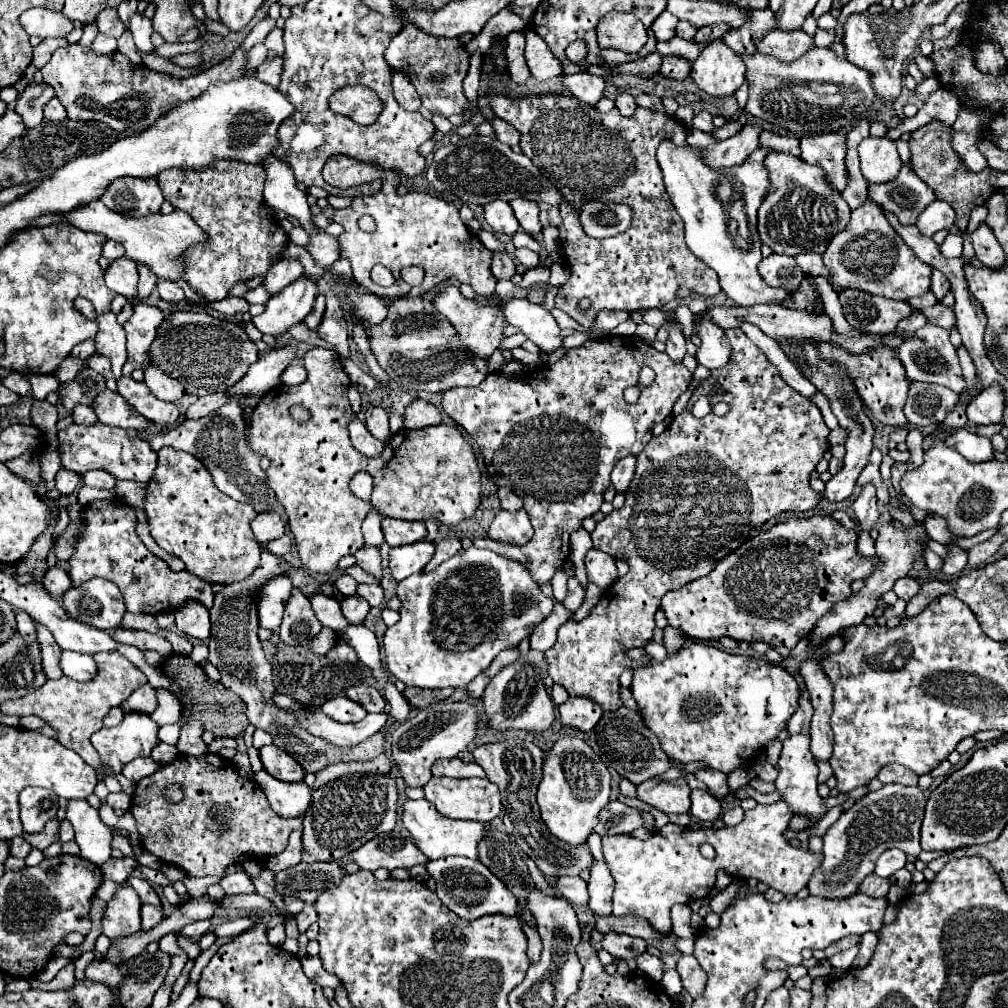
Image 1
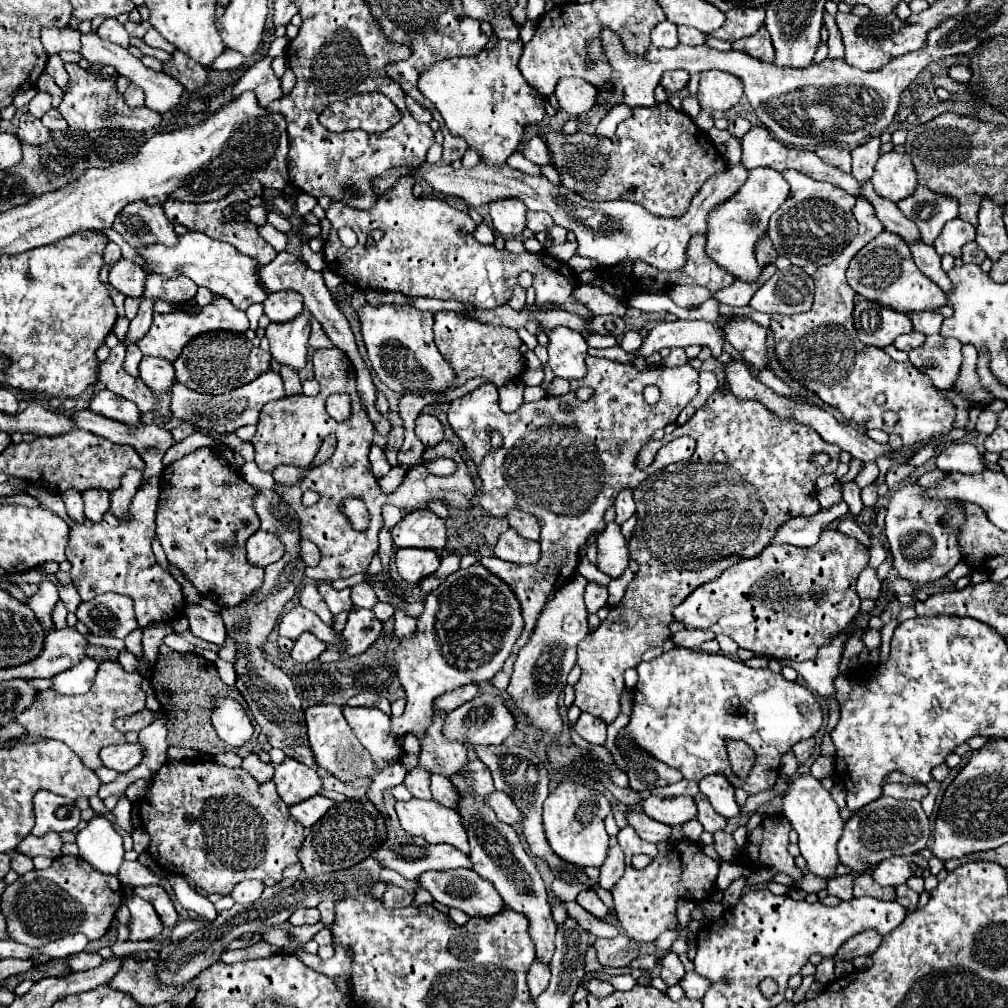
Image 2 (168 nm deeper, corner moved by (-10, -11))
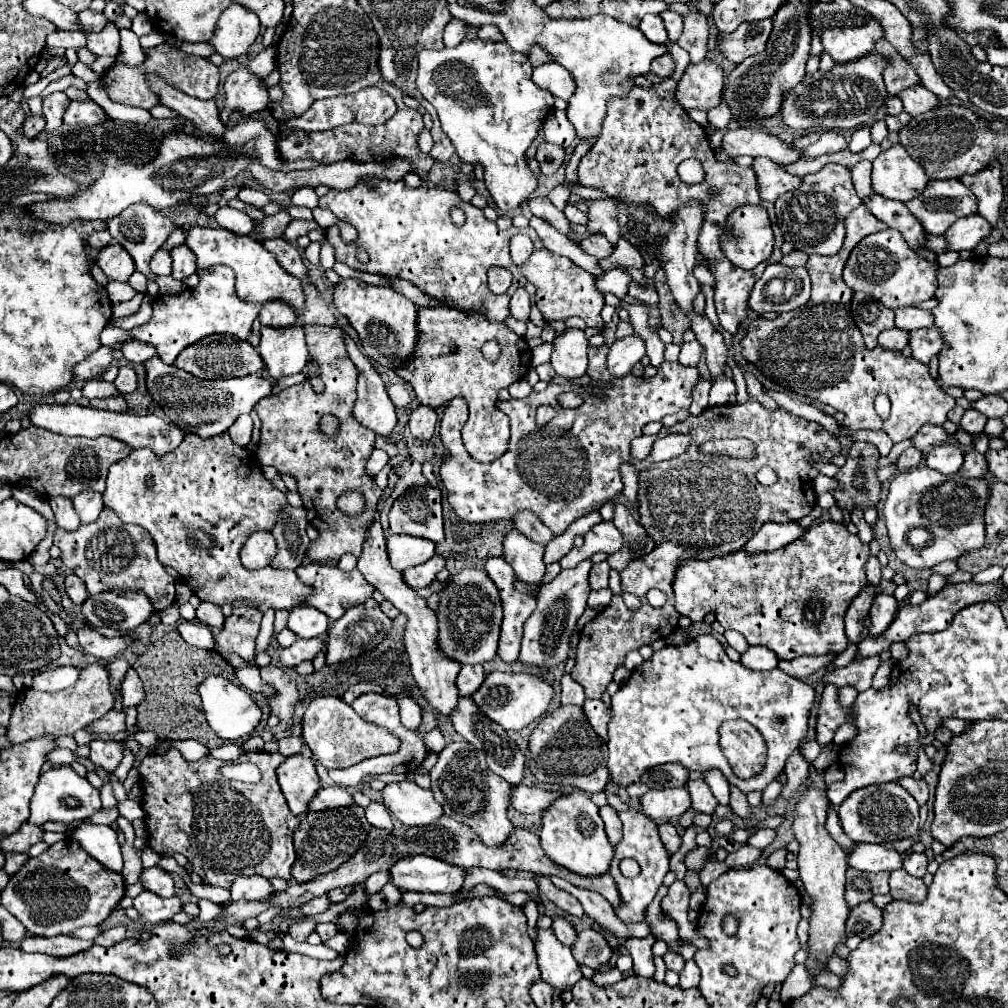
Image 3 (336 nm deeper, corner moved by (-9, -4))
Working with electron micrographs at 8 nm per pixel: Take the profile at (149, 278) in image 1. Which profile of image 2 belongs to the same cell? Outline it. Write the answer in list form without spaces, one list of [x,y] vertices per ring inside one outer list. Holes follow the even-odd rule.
[[[142,299],[140,309],[138,309],[138,315],[130,321],[130,331],[128,331],[126,341],[124,341],[126,345],[142,339],[142,335],[150,329],[150,325],[152,325],[152,315],[154,315],[154,309],[152,309],[154,303],[156,303],[156,301],[146,301],[146,299]]]

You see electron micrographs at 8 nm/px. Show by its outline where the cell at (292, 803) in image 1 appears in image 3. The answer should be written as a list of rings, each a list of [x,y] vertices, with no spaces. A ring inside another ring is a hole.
[[[329,786],[329,788],[321,788],[317,792],[317,796],[309,804],[309,808],[311,810],[329,810],[329,808],[343,808],[343,806],[351,806],[351,804],[353,804],[353,796],[345,788]]]

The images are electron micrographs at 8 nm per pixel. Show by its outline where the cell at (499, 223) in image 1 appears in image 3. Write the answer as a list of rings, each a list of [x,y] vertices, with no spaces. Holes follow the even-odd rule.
[[[479,38],[463,40],[455,48],[423,50],[419,52],[417,88],[439,114],[441,128],[455,146],[455,152],[465,164],[481,164],[485,172],[485,186],[491,192],[499,210],[509,212],[517,208],[537,186],[537,176],[529,170],[525,150],[535,140],[545,116],[553,108],[553,94],[531,82],[531,62],[525,54],[509,50],[505,42],[485,42]]]

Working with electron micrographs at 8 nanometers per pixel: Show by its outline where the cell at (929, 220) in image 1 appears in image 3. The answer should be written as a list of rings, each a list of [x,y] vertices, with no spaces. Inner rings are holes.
[[[979,214],[967,216],[957,220],[947,232],[945,238],[949,240],[949,250],[975,250],[979,242],[983,242],[991,234],[993,226],[981,218]]]

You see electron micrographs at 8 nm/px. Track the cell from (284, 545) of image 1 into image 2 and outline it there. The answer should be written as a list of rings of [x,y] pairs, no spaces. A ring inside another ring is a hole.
[[[300,539],[300,557],[308,567],[316,567],[320,561],[320,551],[312,541]]]

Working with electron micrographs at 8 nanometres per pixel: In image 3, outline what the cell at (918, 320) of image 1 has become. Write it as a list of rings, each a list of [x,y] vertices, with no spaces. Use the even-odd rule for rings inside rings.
[[[891,328],[891,330],[881,332],[879,338],[877,338],[877,342],[885,350],[903,350],[907,346],[907,342],[909,342],[909,334],[905,330]]]

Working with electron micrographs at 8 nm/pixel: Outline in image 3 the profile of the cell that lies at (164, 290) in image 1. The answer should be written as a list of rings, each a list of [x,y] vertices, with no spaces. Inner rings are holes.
[[[177,246],[171,250],[171,258],[173,258],[173,278],[183,280],[191,274],[197,272],[197,264],[195,264],[195,254],[185,246]]]

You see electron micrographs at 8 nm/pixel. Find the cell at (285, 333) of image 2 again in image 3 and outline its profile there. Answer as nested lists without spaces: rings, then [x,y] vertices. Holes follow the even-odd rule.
[[[301,326],[281,330],[261,328],[261,344],[257,352],[261,354],[273,380],[301,372],[309,358]]]

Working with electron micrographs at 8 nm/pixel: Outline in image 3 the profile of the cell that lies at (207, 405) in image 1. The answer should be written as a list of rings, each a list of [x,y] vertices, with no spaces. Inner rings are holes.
[[[43,404],[35,406],[31,410],[31,422],[39,428],[51,430],[55,434],[65,436],[87,436],[87,438],[99,438],[99,436],[111,436],[121,442],[125,442],[129,448],[151,448],[155,454],[167,454],[175,450],[181,442],[185,432],[169,422],[163,422],[159,416],[137,416],[131,412],[109,412],[109,410],[93,410],[91,406],[79,406],[79,404]]]

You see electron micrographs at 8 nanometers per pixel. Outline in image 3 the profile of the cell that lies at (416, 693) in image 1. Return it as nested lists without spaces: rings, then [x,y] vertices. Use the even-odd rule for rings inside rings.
[[[463,666],[459,676],[457,676],[457,688],[459,688],[459,696],[471,696],[479,690],[479,686],[485,680],[485,672],[483,666]]]

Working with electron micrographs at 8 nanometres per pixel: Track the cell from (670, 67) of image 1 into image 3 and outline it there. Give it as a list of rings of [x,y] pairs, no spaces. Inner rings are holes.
[[[663,54],[661,58],[655,58],[655,60],[653,60],[651,72],[657,74],[659,78],[669,78],[669,76],[673,74],[673,68],[675,68],[675,62],[673,62],[671,54]]]

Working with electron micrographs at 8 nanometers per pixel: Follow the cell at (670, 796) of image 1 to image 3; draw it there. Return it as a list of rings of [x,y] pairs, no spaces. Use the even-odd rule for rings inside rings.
[[[667,788],[667,790],[649,790],[641,798],[643,812],[653,820],[675,820],[691,808],[691,798],[687,788]]]

